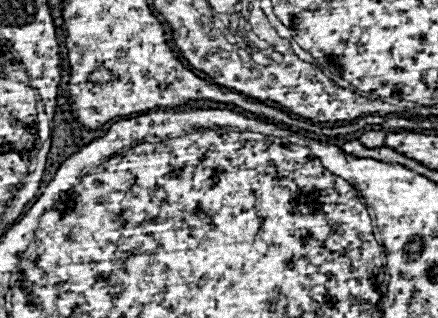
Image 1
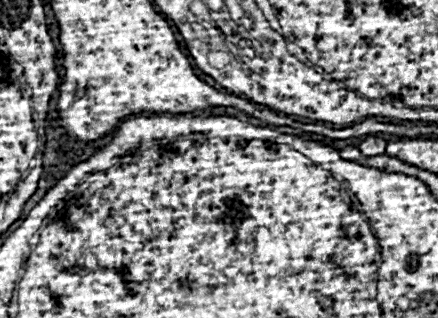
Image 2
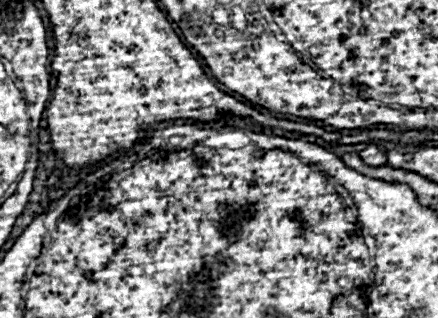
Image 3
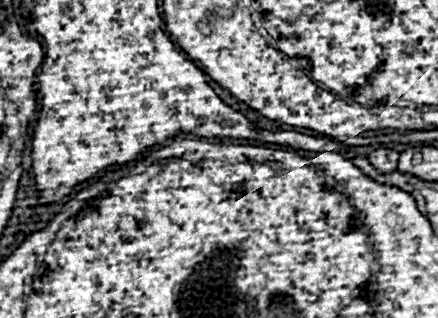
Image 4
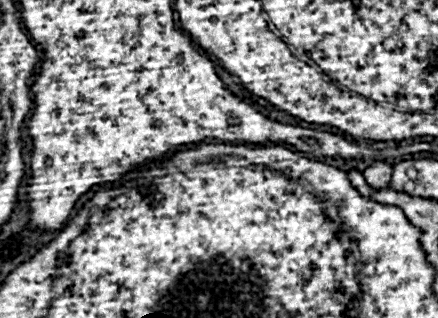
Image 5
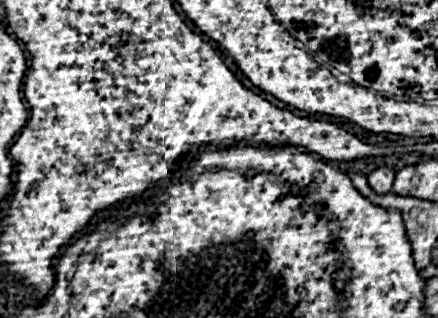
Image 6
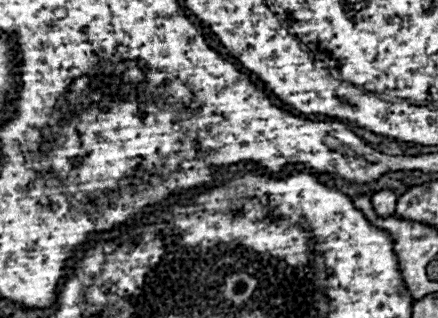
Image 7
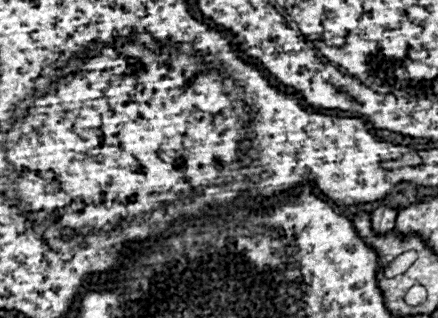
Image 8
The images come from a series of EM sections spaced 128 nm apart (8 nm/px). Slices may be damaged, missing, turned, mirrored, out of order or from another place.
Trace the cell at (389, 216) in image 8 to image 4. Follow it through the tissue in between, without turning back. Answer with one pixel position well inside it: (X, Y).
(386, 161)

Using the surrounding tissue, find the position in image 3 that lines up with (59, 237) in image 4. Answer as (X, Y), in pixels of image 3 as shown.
(67, 232)

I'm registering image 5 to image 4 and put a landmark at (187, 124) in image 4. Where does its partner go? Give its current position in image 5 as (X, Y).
(195, 119)

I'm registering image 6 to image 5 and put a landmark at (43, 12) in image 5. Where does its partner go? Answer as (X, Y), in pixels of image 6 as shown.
(43, 20)

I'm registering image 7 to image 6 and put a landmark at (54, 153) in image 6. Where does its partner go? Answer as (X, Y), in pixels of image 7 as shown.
(54, 145)

